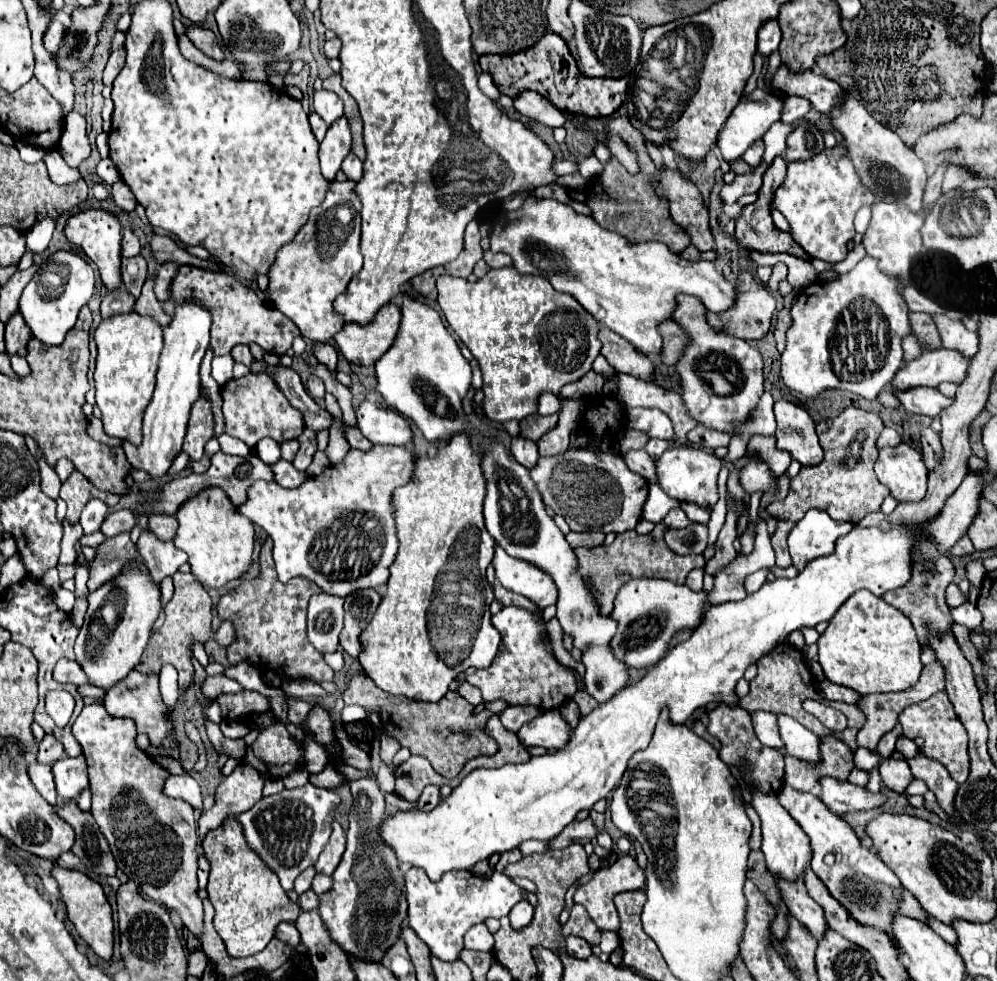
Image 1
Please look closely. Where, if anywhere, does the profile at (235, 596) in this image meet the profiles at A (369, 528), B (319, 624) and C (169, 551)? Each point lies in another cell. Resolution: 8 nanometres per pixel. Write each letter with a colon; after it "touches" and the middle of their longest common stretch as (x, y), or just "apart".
A: touches (291, 578)
B: touches (306, 625)
C: apart

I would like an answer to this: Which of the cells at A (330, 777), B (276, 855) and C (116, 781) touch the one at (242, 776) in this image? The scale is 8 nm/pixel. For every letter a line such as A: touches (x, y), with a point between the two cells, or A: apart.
A: apart
B: touches (249, 808)
C: touches (196, 831)

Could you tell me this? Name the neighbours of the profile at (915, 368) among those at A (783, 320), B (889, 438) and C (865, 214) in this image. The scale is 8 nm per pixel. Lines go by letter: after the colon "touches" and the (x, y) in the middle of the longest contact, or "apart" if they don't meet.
A: apart
B: apart
C: apart

